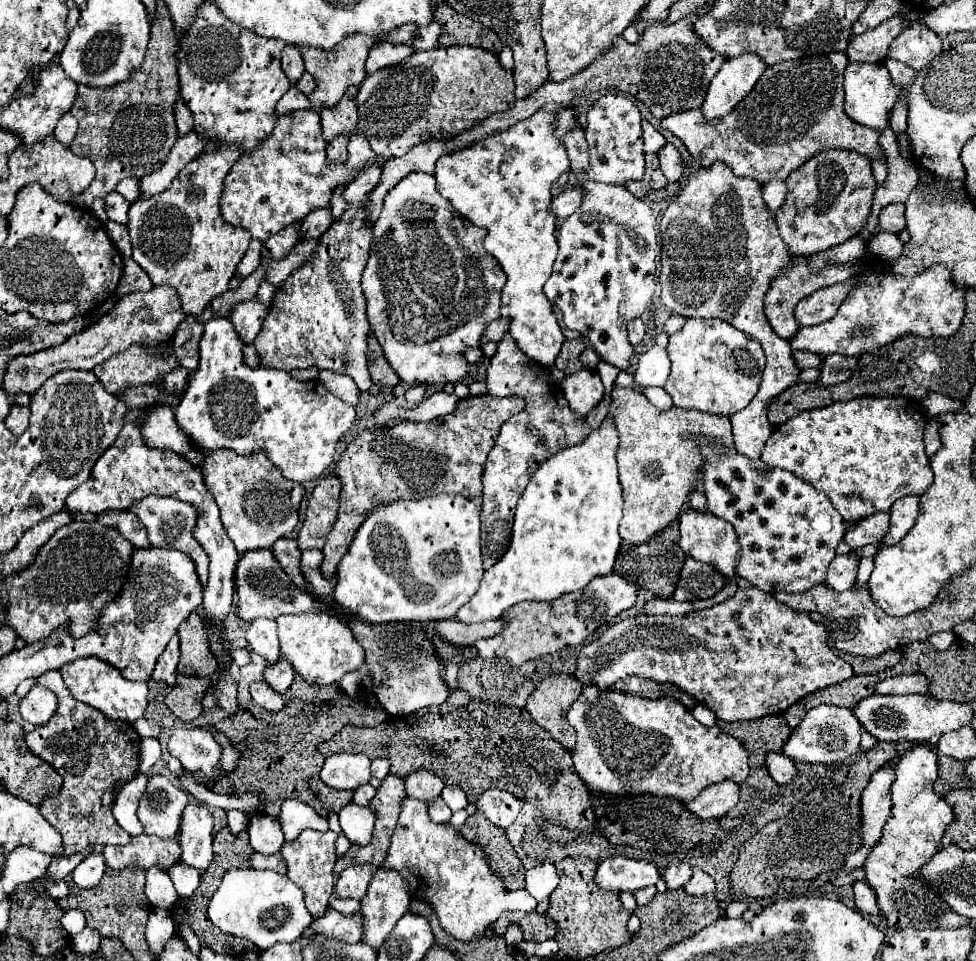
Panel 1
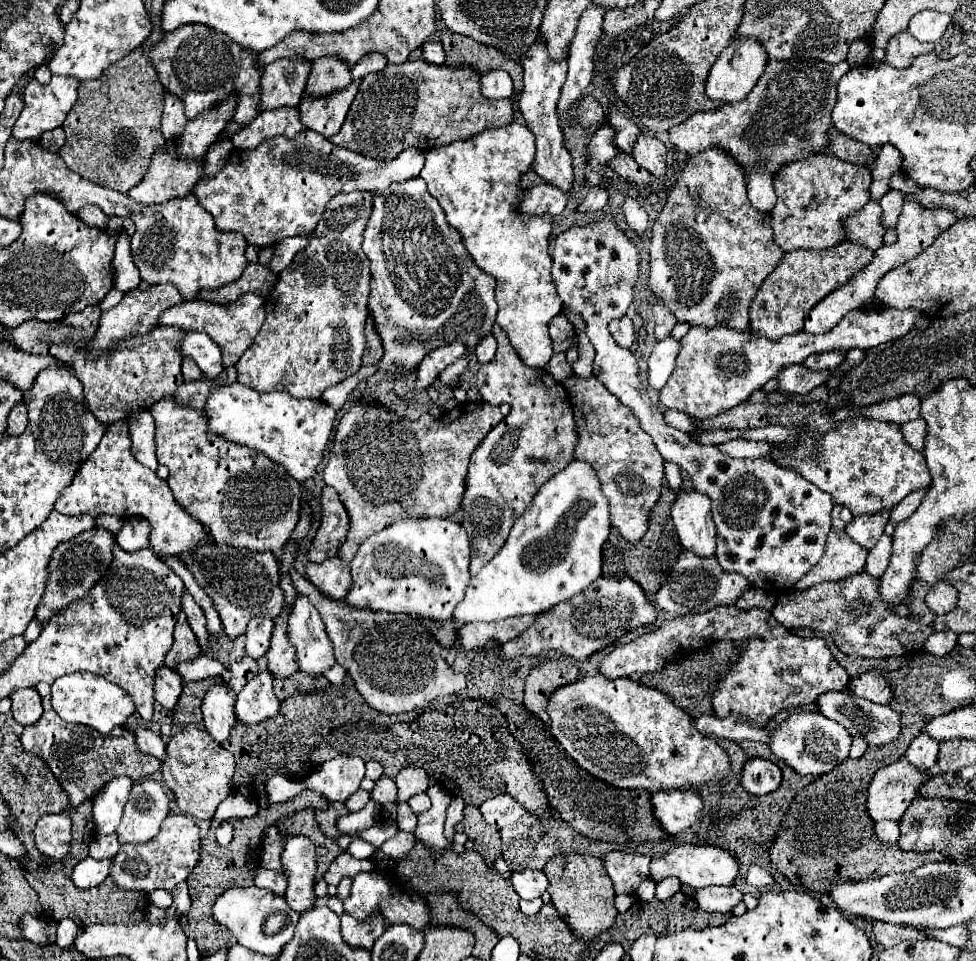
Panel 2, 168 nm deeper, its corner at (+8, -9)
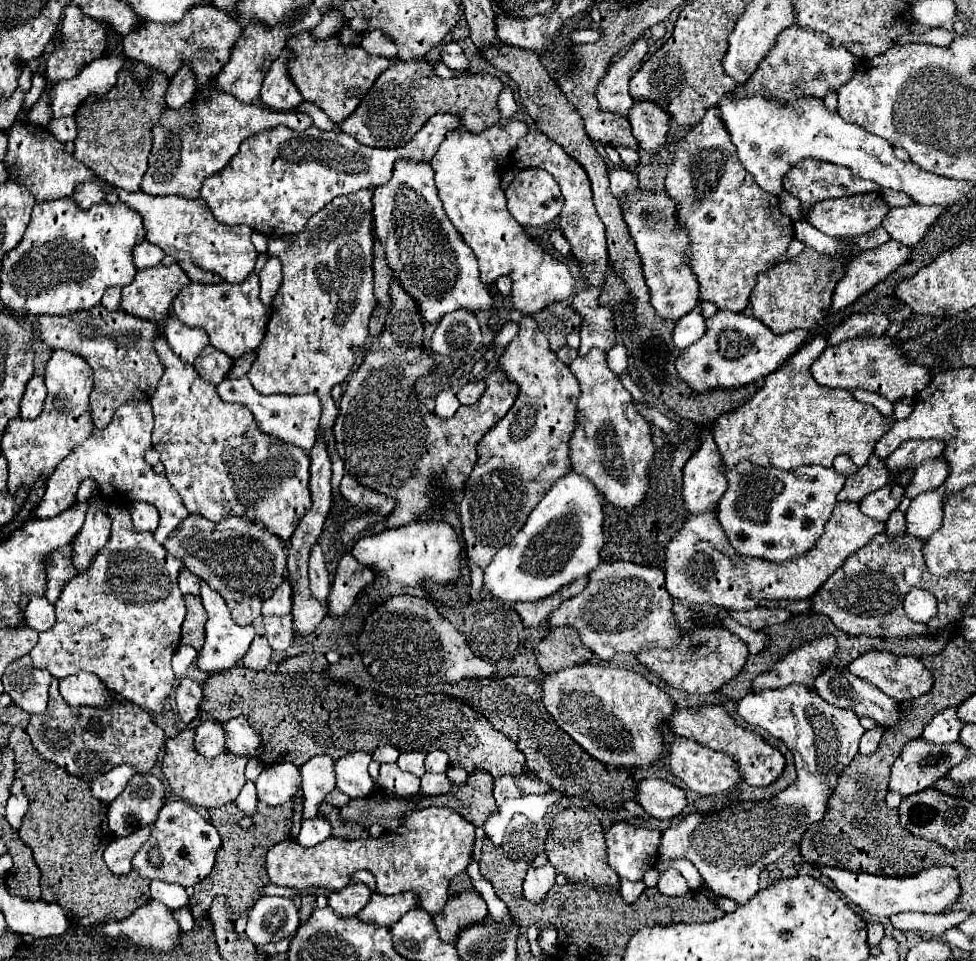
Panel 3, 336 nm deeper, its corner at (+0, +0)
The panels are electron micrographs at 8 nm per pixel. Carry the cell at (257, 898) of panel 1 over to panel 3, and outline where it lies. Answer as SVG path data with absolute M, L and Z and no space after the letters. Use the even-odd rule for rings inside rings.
M263 895L255 901L247 917L247 937L255 945L277 943L291 937L299 927L299 909L289 897Z

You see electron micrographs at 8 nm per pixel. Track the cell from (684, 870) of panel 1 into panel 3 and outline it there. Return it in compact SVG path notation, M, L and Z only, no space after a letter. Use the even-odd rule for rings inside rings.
M677 869L663 871L659 877L659 883L657 883L657 889L663 895L671 895L671 897L679 897L679 895L685 895L689 891L683 875Z

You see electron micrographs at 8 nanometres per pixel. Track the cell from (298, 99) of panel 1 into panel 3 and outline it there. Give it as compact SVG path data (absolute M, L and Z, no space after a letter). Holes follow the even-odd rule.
M303 101L299 107L295 107L295 111L301 111L301 113L305 113L305 115L309 115L309 117L313 119L313 125L319 127L319 129L325 129L325 131L335 129L335 125L329 121L329 117L327 117L319 107L315 107L315 105L307 103L307 101Z

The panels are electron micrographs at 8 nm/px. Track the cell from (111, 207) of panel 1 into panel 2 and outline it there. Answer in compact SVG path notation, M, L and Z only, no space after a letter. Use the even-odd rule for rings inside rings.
M125 232L117 240L113 268L115 268L115 288L117 290L129 292L129 290L135 290L139 286L141 276L137 272L137 266L133 264L131 250L129 250L129 238Z

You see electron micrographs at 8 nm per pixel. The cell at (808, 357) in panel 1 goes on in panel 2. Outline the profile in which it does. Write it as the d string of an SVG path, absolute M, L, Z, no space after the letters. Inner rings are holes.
M825 352L825 354L809 356L805 360L805 366L809 370L833 370L843 362L845 362L845 352Z

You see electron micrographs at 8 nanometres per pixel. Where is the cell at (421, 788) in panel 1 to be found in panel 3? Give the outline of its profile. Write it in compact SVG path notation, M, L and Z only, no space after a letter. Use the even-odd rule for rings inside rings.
M401 753L399 759L397 759L397 765L399 765L403 771L413 773L415 777L423 777L423 775L425 775L423 759L425 759L423 753Z

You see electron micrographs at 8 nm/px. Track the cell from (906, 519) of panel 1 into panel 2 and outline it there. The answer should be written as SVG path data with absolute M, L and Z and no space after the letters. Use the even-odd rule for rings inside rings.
M921 488L921 490L917 490L917 492L911 492L905 500L901 500L901 502L891 510L891 520L895 520L895 522L899 524L901 520L909 518L909 516L919 508L919 504L921 504L921 500L925 498L925 494L927 494L927 488Z

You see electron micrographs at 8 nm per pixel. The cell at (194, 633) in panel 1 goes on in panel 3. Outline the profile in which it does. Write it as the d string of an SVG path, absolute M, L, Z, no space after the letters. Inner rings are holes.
M185 595L185 605L187 605L187 617L181 629L181 645L191 645L197 651L201 651L201 647L205 645L207 613L201 605L201 599L195 595Z

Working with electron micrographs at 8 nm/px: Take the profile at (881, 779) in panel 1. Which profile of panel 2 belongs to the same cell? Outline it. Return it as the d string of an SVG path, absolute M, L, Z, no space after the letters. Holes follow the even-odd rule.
M905 758L881 768L869 786L869 816L875 822L885 818L899 822L911 800L917 796L921 784L925 784L933 772L935 770L919 770Z

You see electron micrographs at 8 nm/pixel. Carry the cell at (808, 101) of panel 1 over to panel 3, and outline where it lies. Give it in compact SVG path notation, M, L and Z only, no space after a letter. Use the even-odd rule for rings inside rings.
M795 25L781 31L775 47L761 61L759 69L753 77L737 87L737 95L771 95L775 99L783 99L783 103L793 103L801 97L817 97L823 99L829 91L837 93L847 79L853 77L859 59L849 53L845 47L831 47L827 35L817 35L815 31L805 31Z

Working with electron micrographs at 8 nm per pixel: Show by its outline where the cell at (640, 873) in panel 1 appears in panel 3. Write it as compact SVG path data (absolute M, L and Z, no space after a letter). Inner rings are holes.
M615 823L605 831L607 863L621 879L641 881L643 873L657 863L659 839L661 831L657 829Z

